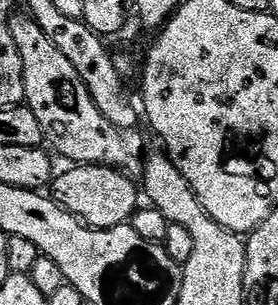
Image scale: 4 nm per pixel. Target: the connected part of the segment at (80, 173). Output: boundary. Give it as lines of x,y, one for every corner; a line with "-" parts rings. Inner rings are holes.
70,165
67,171
55,174
52,180
52,198
54,202
77,215
87,227
101,229
104,227
121,227
129,224
134,218
134,212
139,210
138,195
140,199
140,191
136,186
135,180
127,175
125,171
118,170
117,167
101,167
100,165

